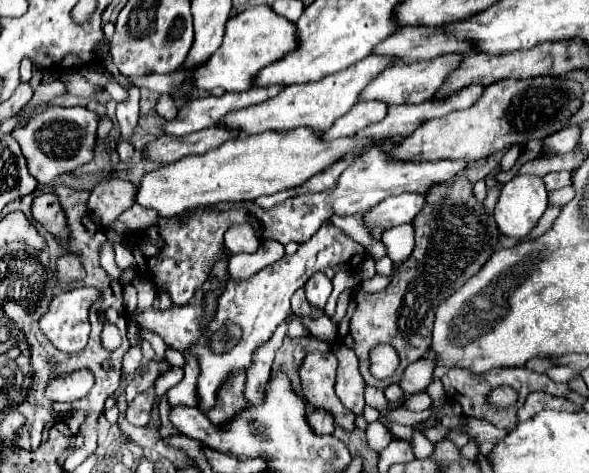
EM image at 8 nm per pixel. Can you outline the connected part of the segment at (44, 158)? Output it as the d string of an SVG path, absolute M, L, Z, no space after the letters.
M49 107L33 115L25 127L19 129L19 145L29 163L33 177L39 183L47 183L63 173L71 173L81 165L87 165L95 155L95 137L99 127L99 113L87 107Z

